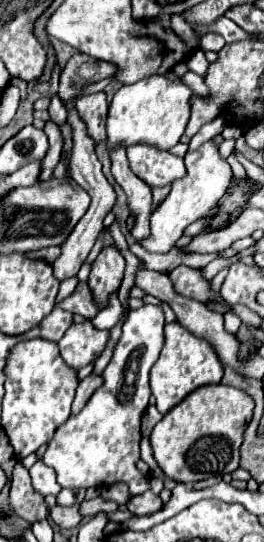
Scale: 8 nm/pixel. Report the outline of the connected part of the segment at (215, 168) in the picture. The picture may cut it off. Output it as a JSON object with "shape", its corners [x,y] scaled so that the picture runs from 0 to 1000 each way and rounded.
{"shape":[[[803,262],[765,266],[742,280],[712,280],[697,288],[697,299],[705,299],[705,325],[652,336],[652,351],[629,362],[629,369],[576,391],[568,435],[523,446],[561,465],[598,465],[598,469],[644,465],[667,454],[667,446],[689,439],[705,417],[788,395],[833,373],[833,365],[856,358],[871,343],[879,314],[864,299],[833,292],[826,273]]]}

